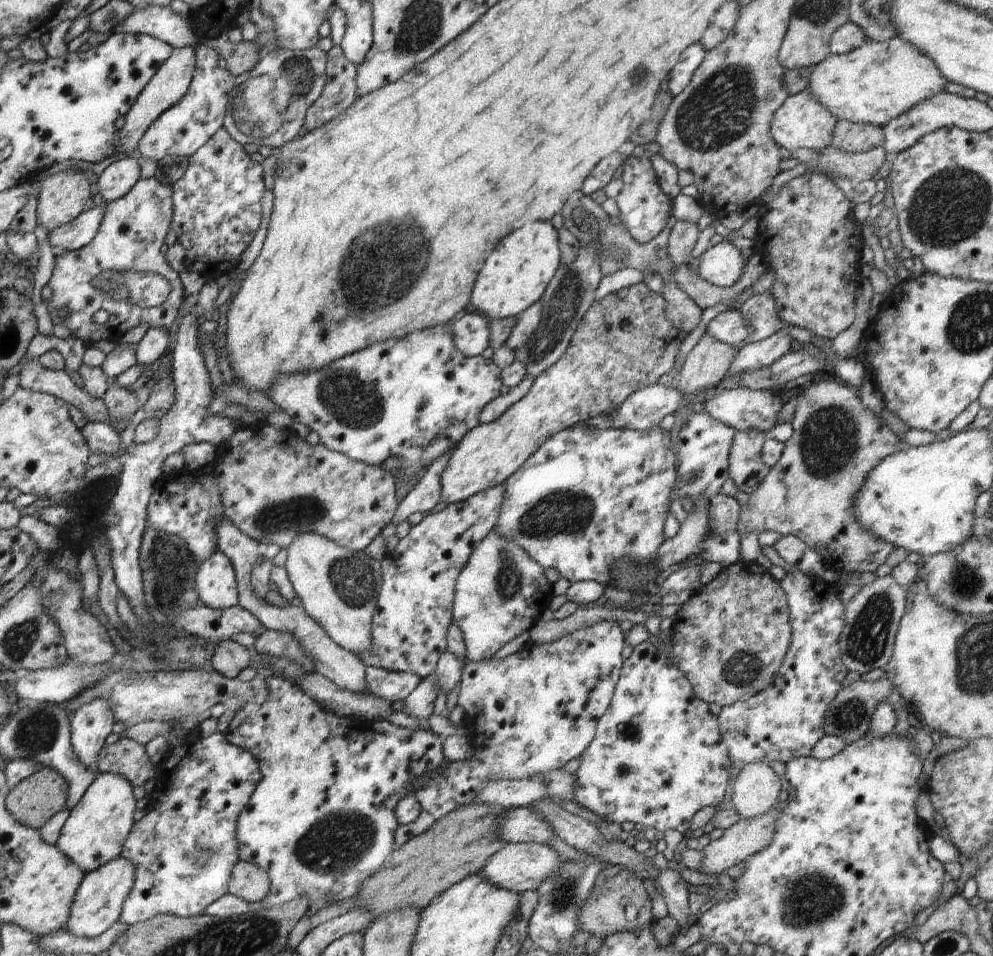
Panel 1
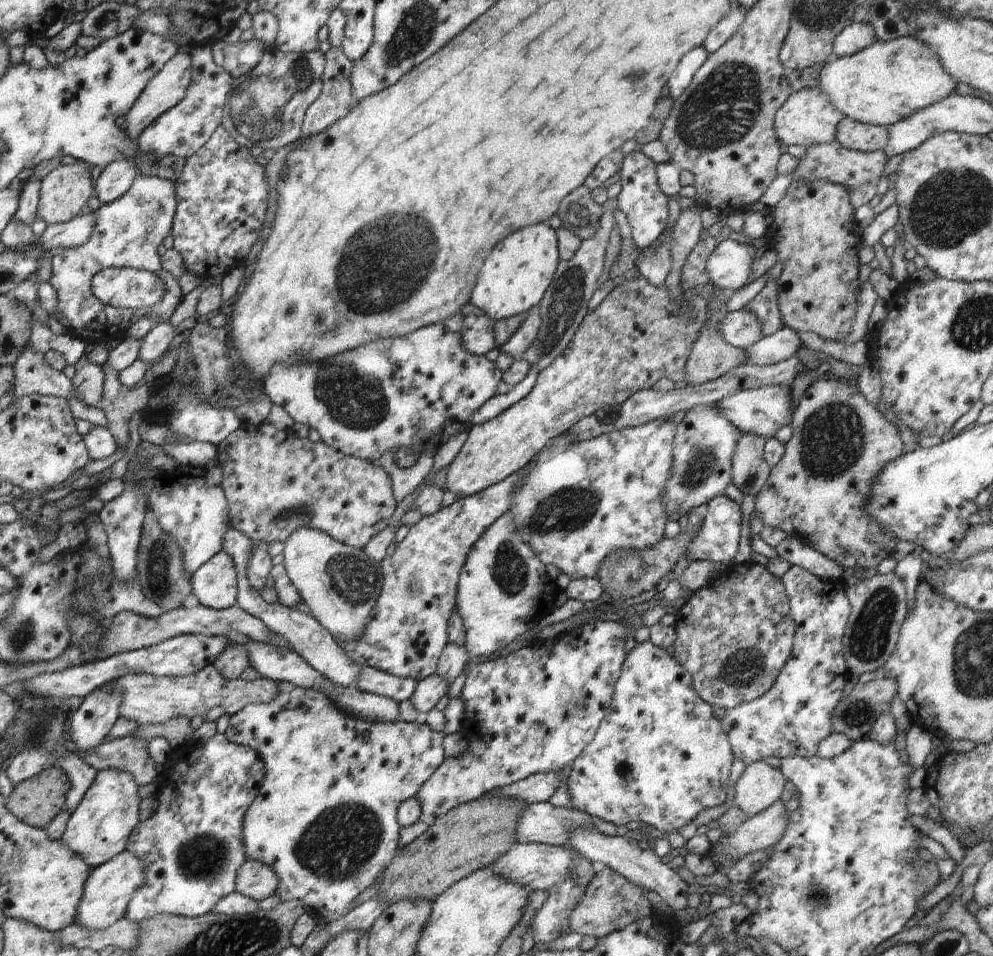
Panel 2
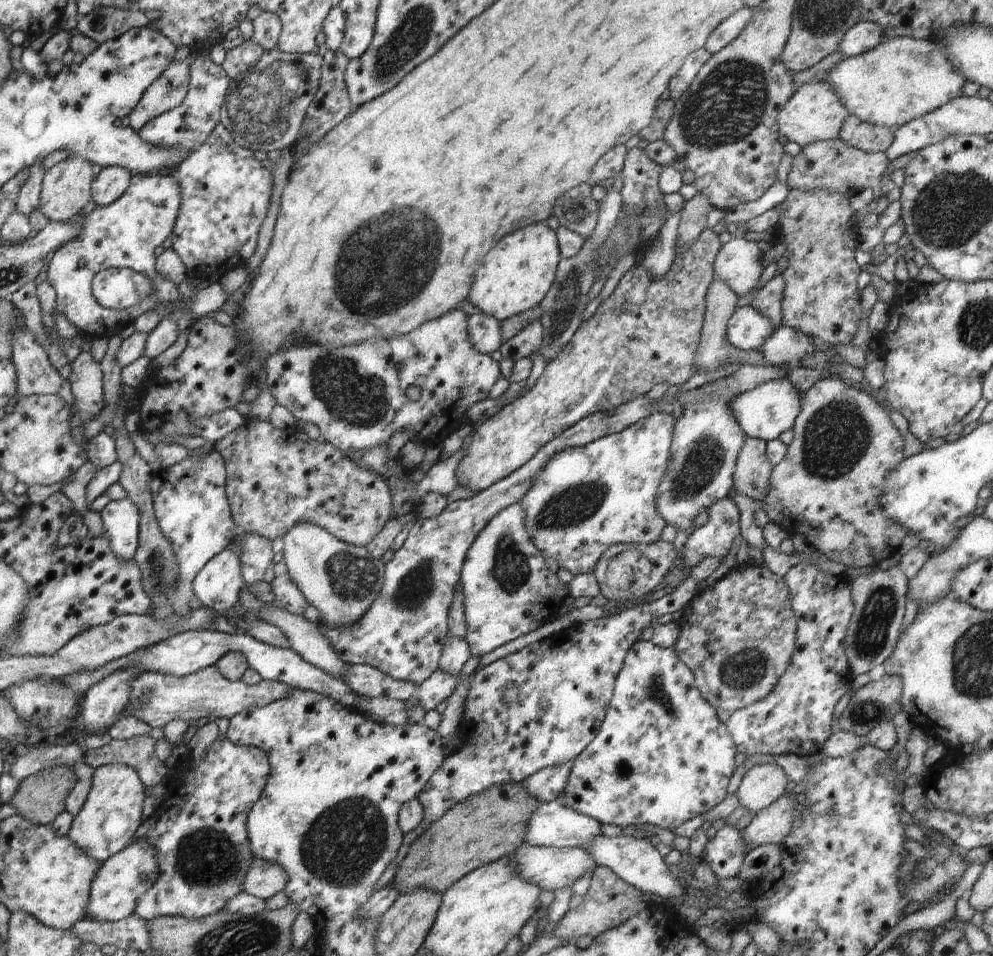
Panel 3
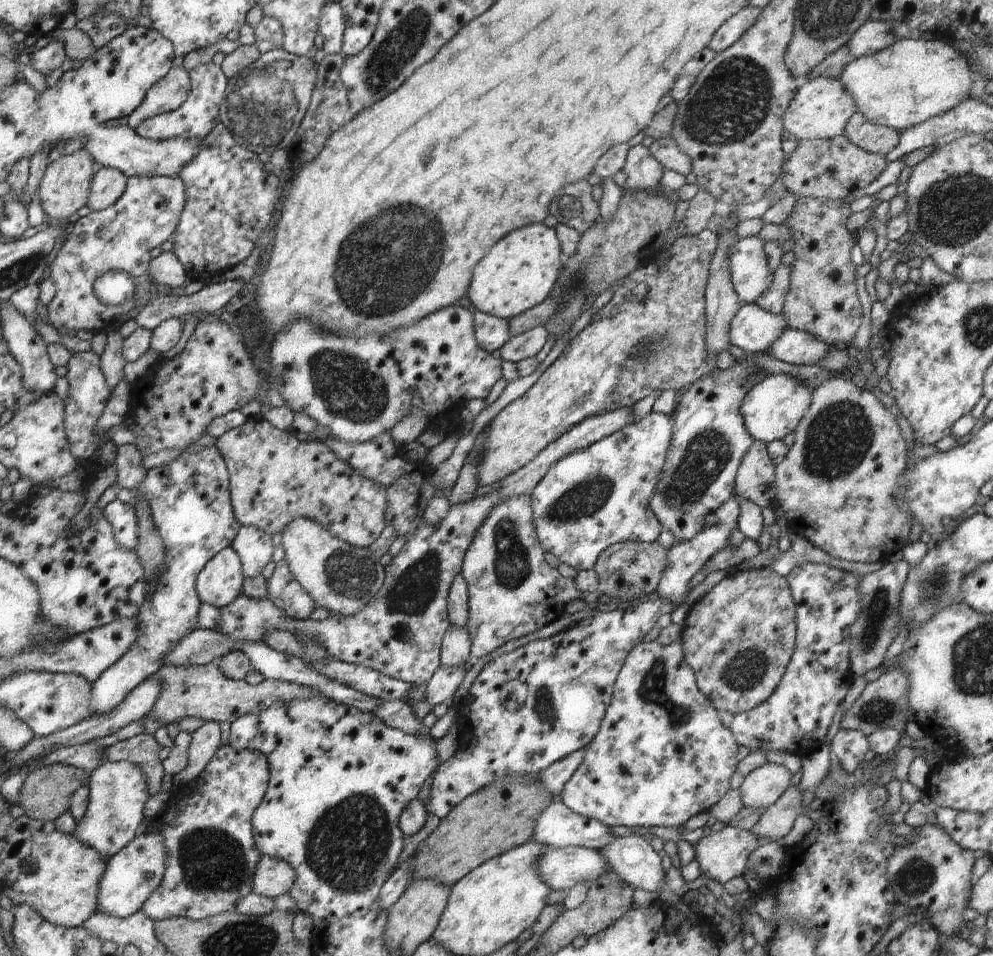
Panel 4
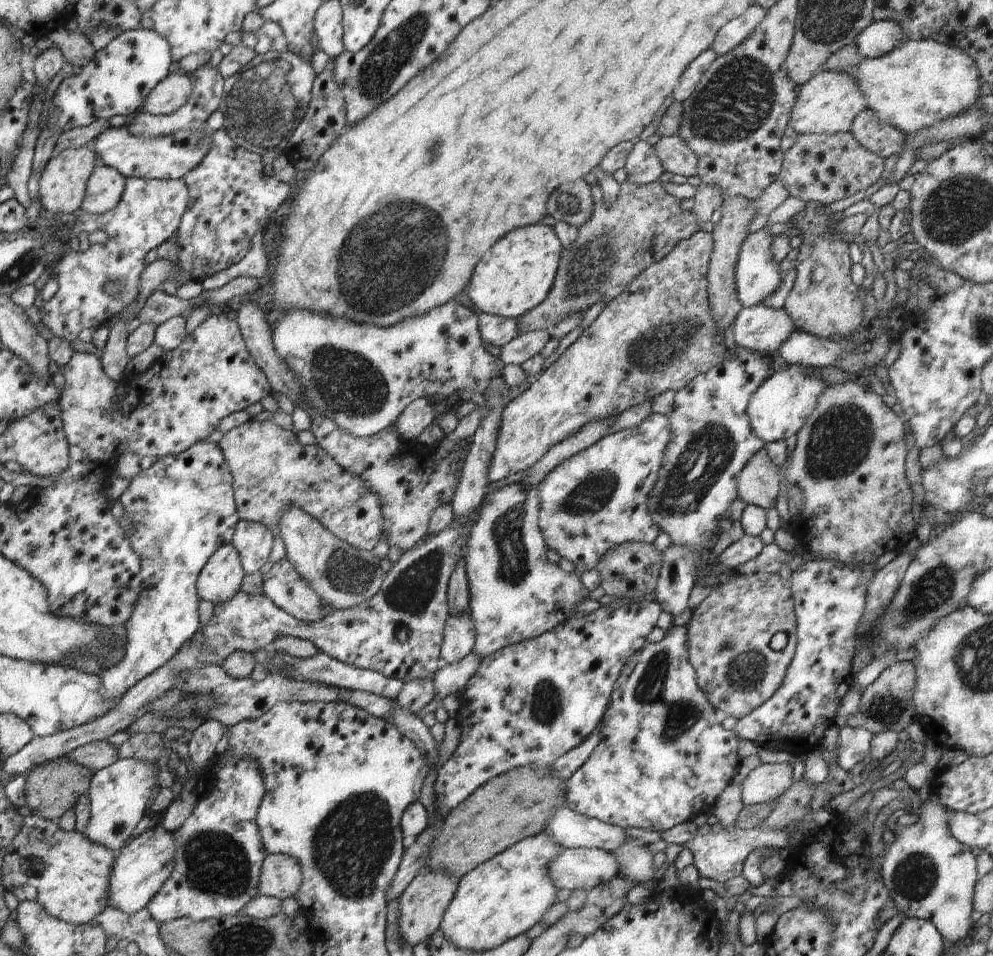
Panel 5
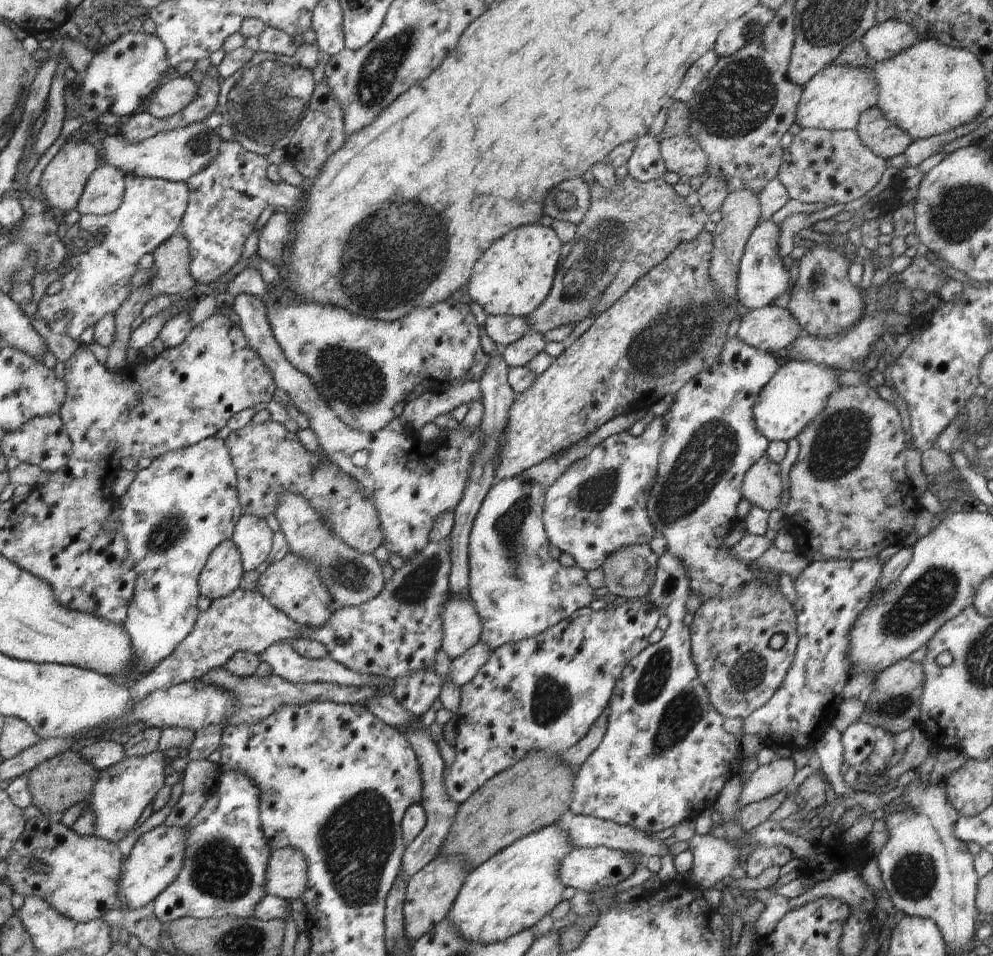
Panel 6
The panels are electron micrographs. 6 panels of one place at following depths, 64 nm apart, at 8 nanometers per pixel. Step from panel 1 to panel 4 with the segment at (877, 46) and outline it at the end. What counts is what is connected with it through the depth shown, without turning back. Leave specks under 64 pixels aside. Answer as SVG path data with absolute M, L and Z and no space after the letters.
M907 38L898 39L882 52L855 58L837 78L868 122L897 131L908 130L966 102L977 79L970 62L952 45Z

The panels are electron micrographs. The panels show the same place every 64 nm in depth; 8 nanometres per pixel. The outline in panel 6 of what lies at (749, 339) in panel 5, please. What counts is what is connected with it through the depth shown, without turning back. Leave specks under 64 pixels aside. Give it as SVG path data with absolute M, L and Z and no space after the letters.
M768 305L749 309L742 316L736 335L748 346L770 353L789 349L804 333L786 307Z

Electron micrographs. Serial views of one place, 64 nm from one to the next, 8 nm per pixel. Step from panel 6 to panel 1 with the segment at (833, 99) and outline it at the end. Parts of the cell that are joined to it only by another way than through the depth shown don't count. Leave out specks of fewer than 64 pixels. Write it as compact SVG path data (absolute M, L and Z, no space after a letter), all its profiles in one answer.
M802 91L795 95L788 95L784 104L773 114L770 127L770 136L774 138L779 147L786 150L798 150L798 148L812 148L820 151L820 148L828 148L832 144L832 133L838 122L834 114L830 114L822 102L818 102L809 91Z

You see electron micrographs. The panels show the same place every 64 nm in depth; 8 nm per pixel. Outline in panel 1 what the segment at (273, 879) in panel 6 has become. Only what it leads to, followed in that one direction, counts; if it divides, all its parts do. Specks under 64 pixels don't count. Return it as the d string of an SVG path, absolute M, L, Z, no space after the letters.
M240 861L232 870L228 893L246 902L260 902L268 896L270 887L270 878L262 868L258 868L256 864Z

